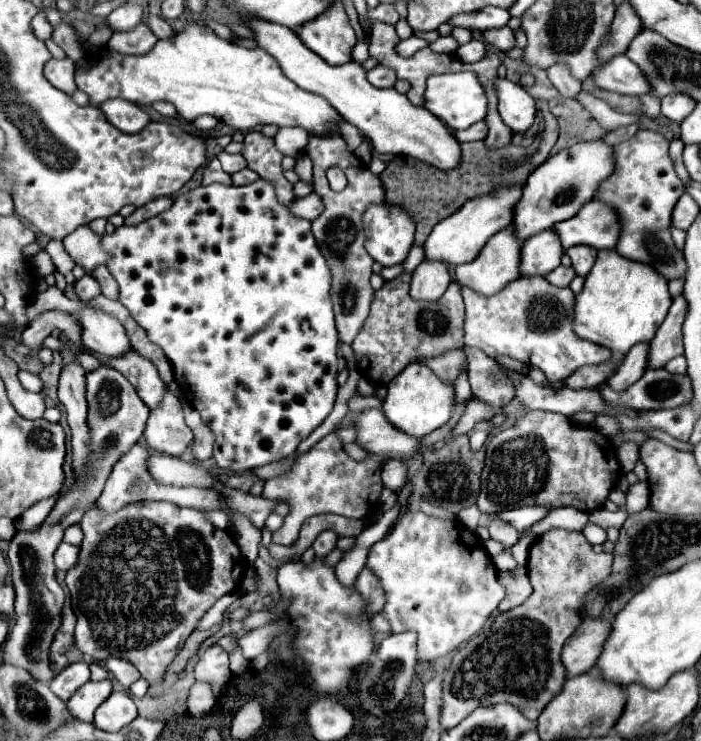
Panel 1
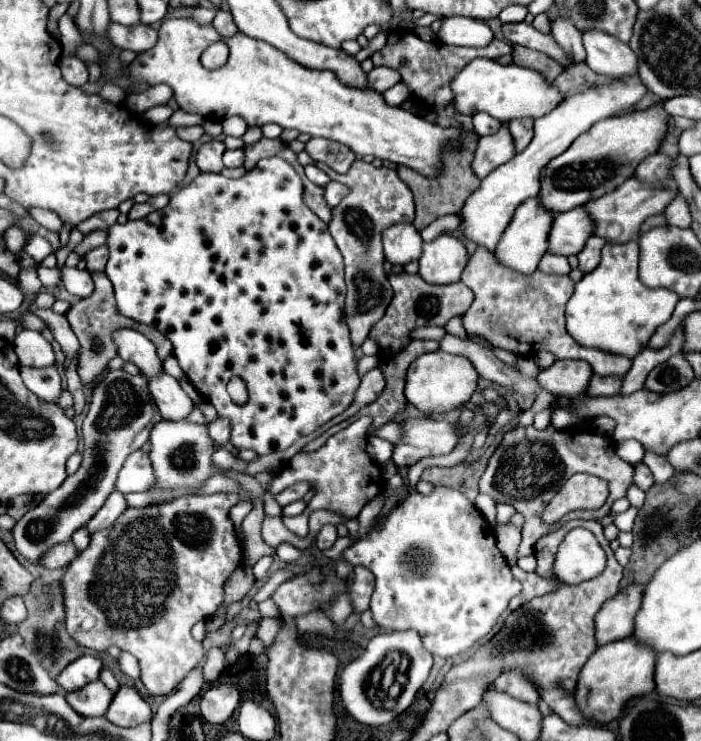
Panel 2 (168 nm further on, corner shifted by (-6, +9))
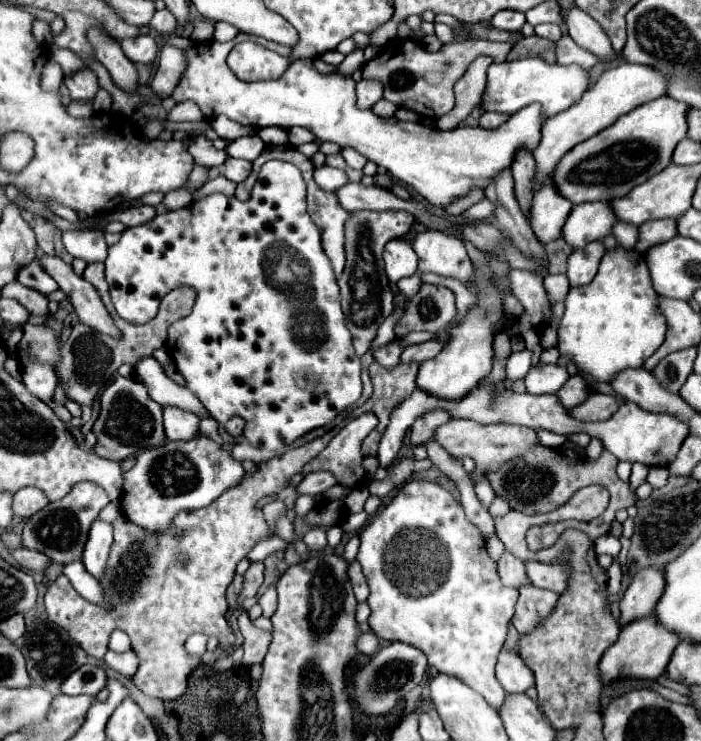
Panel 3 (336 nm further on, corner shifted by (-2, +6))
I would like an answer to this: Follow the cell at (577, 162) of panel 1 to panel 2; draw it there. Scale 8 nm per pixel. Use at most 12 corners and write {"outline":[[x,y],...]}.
{"outline":[[661,104],[605,118],[541,170],[567,212],[633,176],[667,128]]}

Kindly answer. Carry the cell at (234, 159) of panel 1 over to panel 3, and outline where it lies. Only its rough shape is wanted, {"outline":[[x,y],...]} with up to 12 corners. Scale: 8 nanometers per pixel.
{"outline":[[227,159],[223,175],[241,183],[251,173],[251,161]]}

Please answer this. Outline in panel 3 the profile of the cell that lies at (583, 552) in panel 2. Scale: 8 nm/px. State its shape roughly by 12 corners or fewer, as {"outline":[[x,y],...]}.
{"outline":[[525,563],[535,587],[563,593],[567,571],[563,563]]}

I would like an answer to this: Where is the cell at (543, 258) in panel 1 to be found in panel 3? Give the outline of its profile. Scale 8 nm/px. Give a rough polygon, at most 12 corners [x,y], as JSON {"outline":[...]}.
{"outline":[[609,201],[575,205],[563,227],[573,249],[605,239]]}

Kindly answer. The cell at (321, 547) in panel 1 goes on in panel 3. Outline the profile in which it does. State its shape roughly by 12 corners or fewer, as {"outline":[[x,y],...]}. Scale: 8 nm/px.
{"outline":[[313,527],[305,533],[303,543],[309,551],[327,547],[325,529]]}

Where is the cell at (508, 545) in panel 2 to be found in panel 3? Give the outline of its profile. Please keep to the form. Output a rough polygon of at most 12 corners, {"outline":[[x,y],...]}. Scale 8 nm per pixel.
{"outline":[[499,559],[499,577],[513,589],[529,585],[523,561]]}

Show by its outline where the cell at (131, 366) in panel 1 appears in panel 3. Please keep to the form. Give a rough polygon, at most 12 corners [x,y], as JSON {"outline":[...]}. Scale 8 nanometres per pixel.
{"outline":[[163,407],[169,441],[199,433],[199,419],[179,407]]}

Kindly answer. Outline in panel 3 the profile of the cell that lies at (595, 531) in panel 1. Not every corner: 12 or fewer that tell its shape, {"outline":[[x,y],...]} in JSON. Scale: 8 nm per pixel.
{"outline":[[613,535],[595,541],[597,555],[615,557],[621,543]]}

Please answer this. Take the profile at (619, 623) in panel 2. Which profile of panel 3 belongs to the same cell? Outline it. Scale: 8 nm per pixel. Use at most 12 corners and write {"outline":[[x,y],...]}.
{"outline":[[663,567],[637,571],[619,603],[619,625],[651,615]]}

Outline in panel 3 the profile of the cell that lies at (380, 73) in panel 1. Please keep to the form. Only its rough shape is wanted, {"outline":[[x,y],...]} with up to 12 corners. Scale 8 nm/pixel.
{"outline":[[377,81],[355,85],[357,107],[371,109],[383,97]]}

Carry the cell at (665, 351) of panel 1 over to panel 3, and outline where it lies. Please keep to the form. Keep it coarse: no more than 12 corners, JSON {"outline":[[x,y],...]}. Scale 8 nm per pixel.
{"outline":[[591,393],[587,403],[569,409],[579,421],[605,421],[617,411],[617,399]]}

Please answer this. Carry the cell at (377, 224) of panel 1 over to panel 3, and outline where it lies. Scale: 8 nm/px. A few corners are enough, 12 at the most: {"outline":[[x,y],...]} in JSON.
{"outline":[[393,239],[385,245],[389,283],[417,273],[411,243]]}

